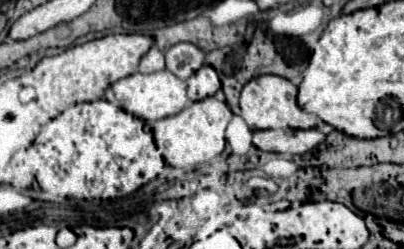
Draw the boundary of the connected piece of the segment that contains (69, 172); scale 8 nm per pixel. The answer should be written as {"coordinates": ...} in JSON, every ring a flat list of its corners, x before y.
{"coordinates":[[107,100,83,102,55,116,33,142,31,168,39,188,59,200,107,200,127,196,163,168,147,124]]}

